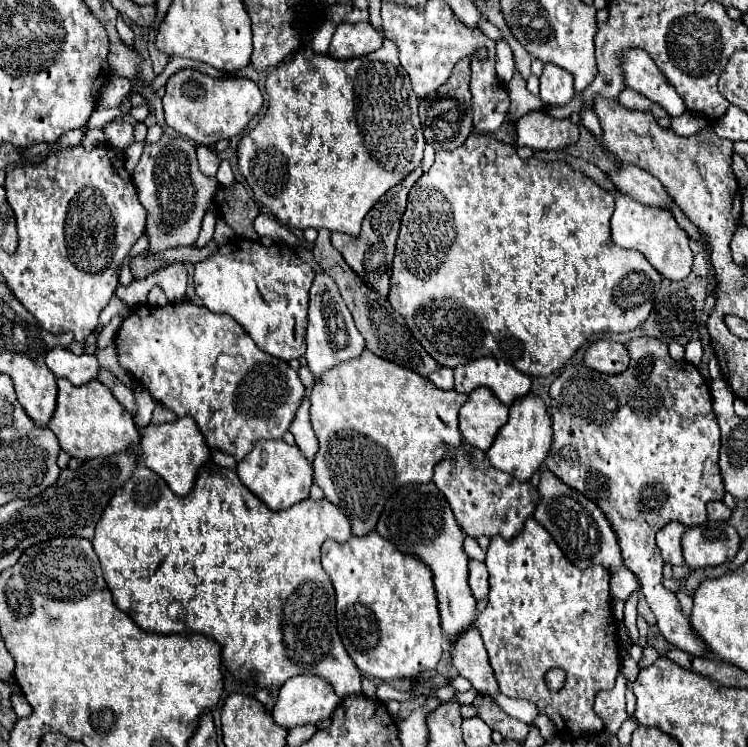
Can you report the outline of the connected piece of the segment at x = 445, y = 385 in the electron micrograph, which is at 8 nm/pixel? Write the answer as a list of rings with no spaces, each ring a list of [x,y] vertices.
[[[441,367],[439,371],[431,373],[429,379],[439,387],[439,389],[453,389],[453,369]]]

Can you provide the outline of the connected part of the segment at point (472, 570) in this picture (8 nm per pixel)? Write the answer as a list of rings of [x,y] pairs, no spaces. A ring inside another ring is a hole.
[[[469,561],[469,587],[475,599],[487,597],[489,583],[487,583],[487,567],[481,561]]]

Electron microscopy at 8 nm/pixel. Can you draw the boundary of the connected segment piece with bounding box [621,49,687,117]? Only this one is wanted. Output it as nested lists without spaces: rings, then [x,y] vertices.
[[[625,51],[621,59],[621,69],[625,73],[627,87],[659,103],[669,113],[669,117],[679,117],[687,111],[679,93],[669,85],[669,81],[663,77],[663,73],[657,69],[653,59],[645,51]]]

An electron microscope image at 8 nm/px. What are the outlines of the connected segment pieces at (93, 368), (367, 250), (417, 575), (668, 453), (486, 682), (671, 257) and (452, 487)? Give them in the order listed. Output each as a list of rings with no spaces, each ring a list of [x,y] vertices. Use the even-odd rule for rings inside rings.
[[[55,347],[45,357],[47,367],[55,377],[67,377],[73,385],[85,385],[99,377],[101,365],[95,355],[75,355],[65,347]]]
[[[417,167],[399,185],[389,189],[381,197],[381,201],[373,207],[373,211],[367,213],[367,217],[363,221],[363,229],[357,237],[351,237],[351,235],[345,235],[345,233],[331,233],[331,243],[345,257],[347,265],[353,271],[357,271],[357,275],[365,281],[365,285],[371,285],[371,289],[375,289],[381,297],[387,297],[389,287],[391,287],[391,265],[393,265],[393,255],[395,255],[395,241],[397,241],[397,235],[399,235],[401,217],[405,213],[407,193],[421,175],[423,175],[423,169]]]
[[[377,531],[365,535],[365,537],[351,537],[345,543],[337,543],[337,541],[325,541],[323,549],[321,549],[321,563],[325,573],[331,577],[335,593],[337,593],[337,629],[339,635],[343,639],[343,645],[349,653],[349,657],[355,661],[355,665],[359,667],[361,673],[369,675],[369,677],[377,677],[383,681],[393,681],[393,679],[417,679],[421,673],[425,671],[433,671],[441,659],[443,653],[443,635],[441,635],[441,627],[439,627],[439,611],[437,611],[437,599],[435,599],[435,589],[433,589],[433,577],[429,573],[429,569],[425,569],[425,565],[409,555],[403,555],[401,551],[397,551],[397,547],[391,545],[391,541],[383,539]]]
[[[637,337],[629,341],[627,349],[631,361],[629,369],[621,375],[601,375],[583,365],[575,365],[567,367],[553,381],[549,389],[553,445],[545,465],[559,481],[577,489],[581,495],[591,497],[591,501],[605,513],[617,533],[623,565],[639,579],[639,591],[655,613],[657,627],[667,643],[691,655],[703,655],[707,649],[693,633],[675,593],[663,587],[665,563],[657,557],[655,535],[669,521],[679,521],[687,527],[703,525],[707,521],[707,503],[721,501],[725,495],[721,469],[717,469],[721,441],[717,417],[713,413],[713,397],[697,367],[687,361],[673,361],[665,343],[653,337]]]
[[[475,627],[467,629],[453,645],[451,645],[453,665],[459,673],[471,681],[473,689],[485,695],[497,695],[497,679],[493,677],[493,669],[487,659],[485,645]]]
[[[619,195],[617,197],[617,209],[611,217],[611,235],[613,243],[621,249],[635,249],[645,255],[645,259],[659,271],[661,277],[669,281],[681,281],[691,273],[693,255],[689,249],[689,237],[687,233],[677,225],[675,217],[667,211],[645,207],[633,197]]]
[[[463,443],[437,465],[433,483],[449,501],[461,529],[473,539],[481,535],[501,535],[503,539],[513,539],[521,533],[525,521],[533,517],[539,501],[539,493],[531,483],[519,483],[509,473],[495,471],[485,459],[485,453],[469,443]]]

